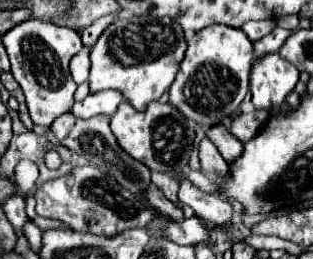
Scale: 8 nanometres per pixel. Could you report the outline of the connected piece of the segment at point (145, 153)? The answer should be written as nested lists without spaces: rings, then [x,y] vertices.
[[[122,101],[110,119],[110,127],[118,145],[152,171],[174,175],[180,173],[190,161],[190,153],[194,149],[192,143],[196,137],[194,123],[170,103],[152,101],[146,111],[136,111],[132,105],[128,105],[128,101]]]

